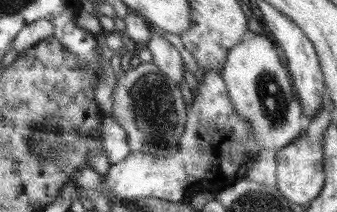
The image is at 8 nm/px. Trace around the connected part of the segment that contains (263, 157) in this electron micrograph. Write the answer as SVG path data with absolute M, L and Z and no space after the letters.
M248 29L242 40L230 49L221 71L235 113L250 123L250 130L262 147L257 161L248 169L246 178L269 186L276 185L277 152L297 139L306 127L301 104L292 88L288 70L283 67L277 54L276 46L272 38Z

